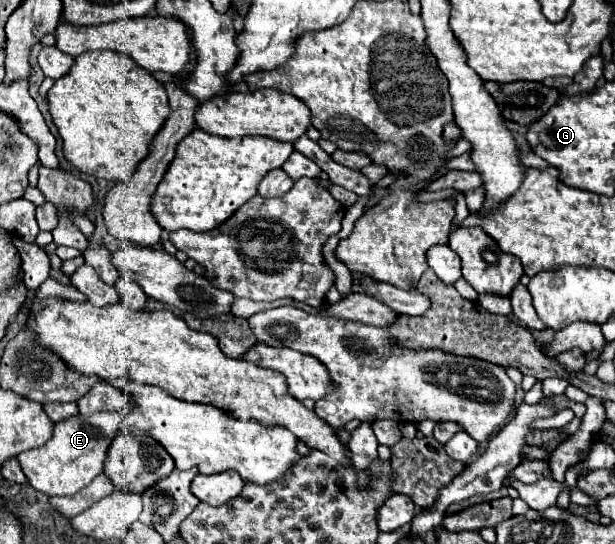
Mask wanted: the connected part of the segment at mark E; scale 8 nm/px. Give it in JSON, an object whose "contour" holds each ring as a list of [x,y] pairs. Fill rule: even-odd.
{"contour":[[[93,413],[93,415],[75,415],[55,423],[55,431],[51,441],[43,447],[29,449],[17,455],[23,473],[27,475],[29,483],[47,495],[73,495],[85,485],[89,485],[99,473],[103,473],[103,463],[107,457],[107,449],[117,437],[121,429],[121,415],[119,413]]]}

